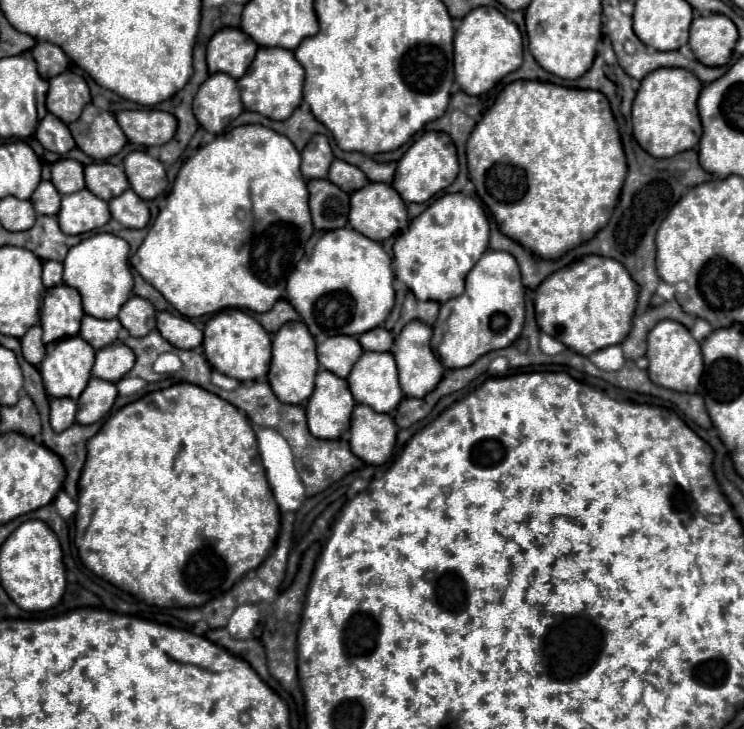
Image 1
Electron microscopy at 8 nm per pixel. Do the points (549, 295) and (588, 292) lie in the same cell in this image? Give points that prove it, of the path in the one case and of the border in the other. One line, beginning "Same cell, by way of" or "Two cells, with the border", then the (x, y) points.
Same cell, by way of (561, 299)

